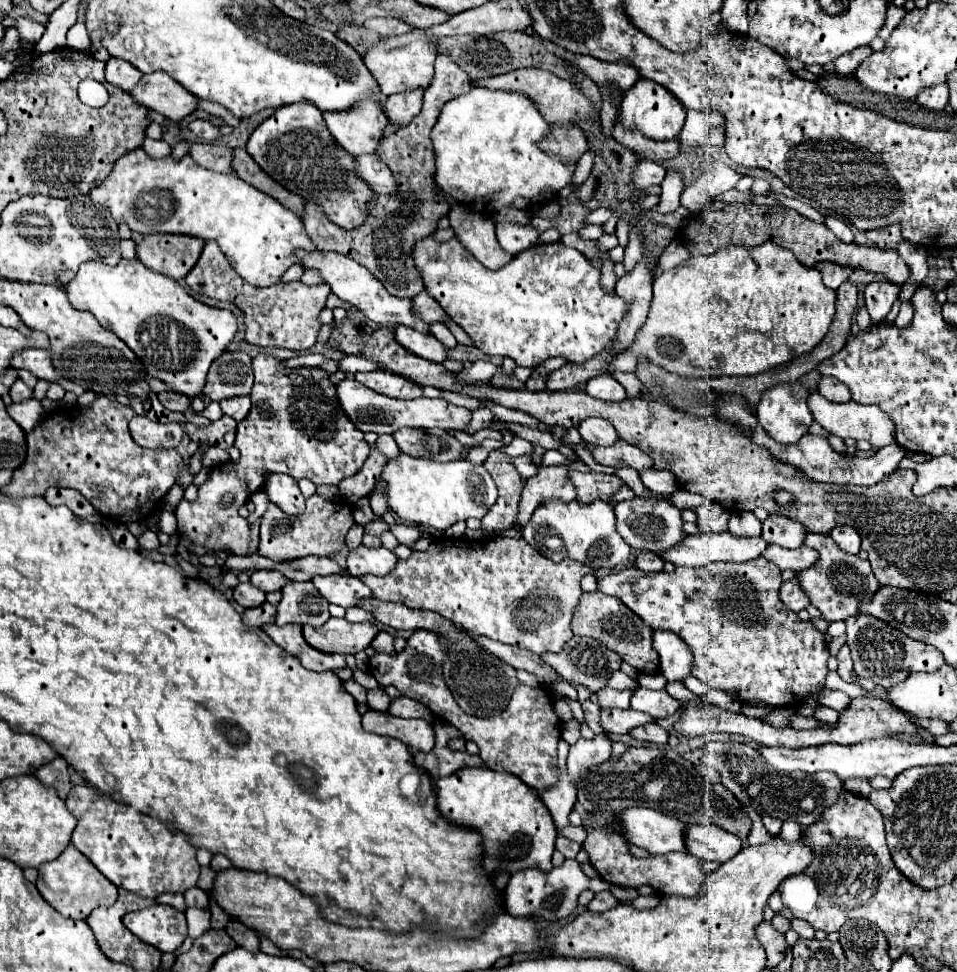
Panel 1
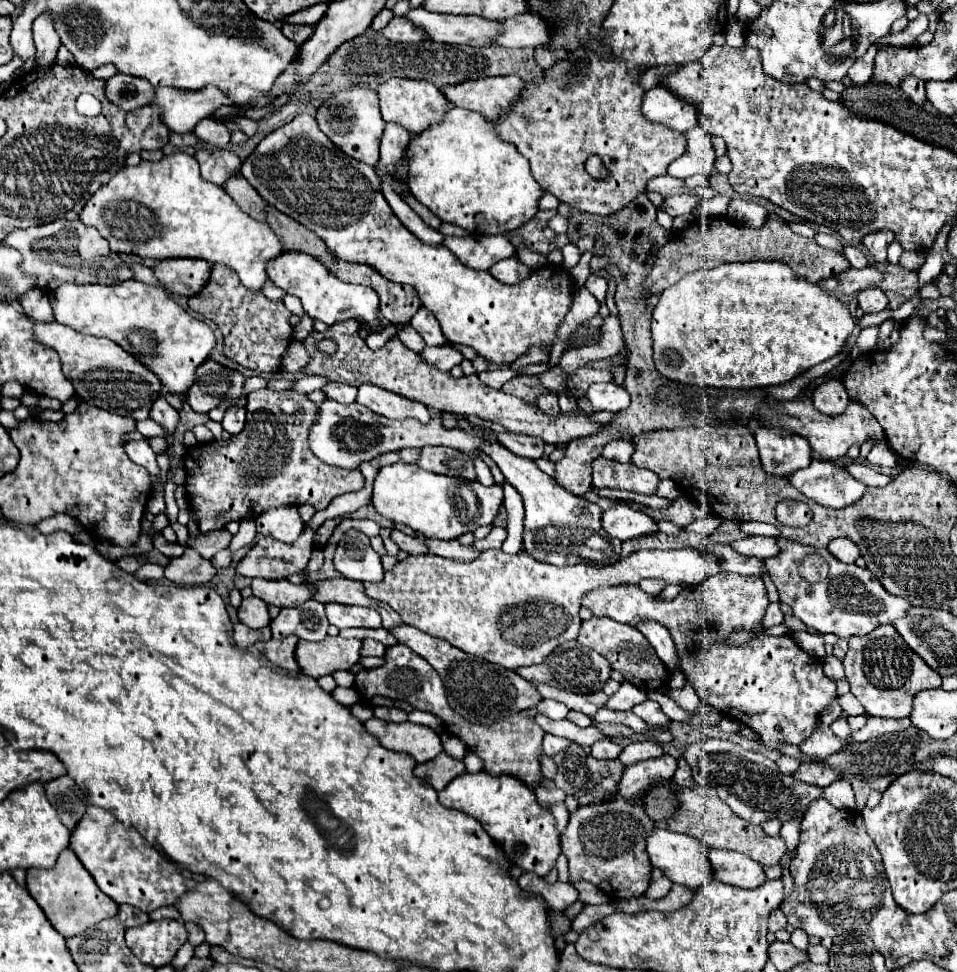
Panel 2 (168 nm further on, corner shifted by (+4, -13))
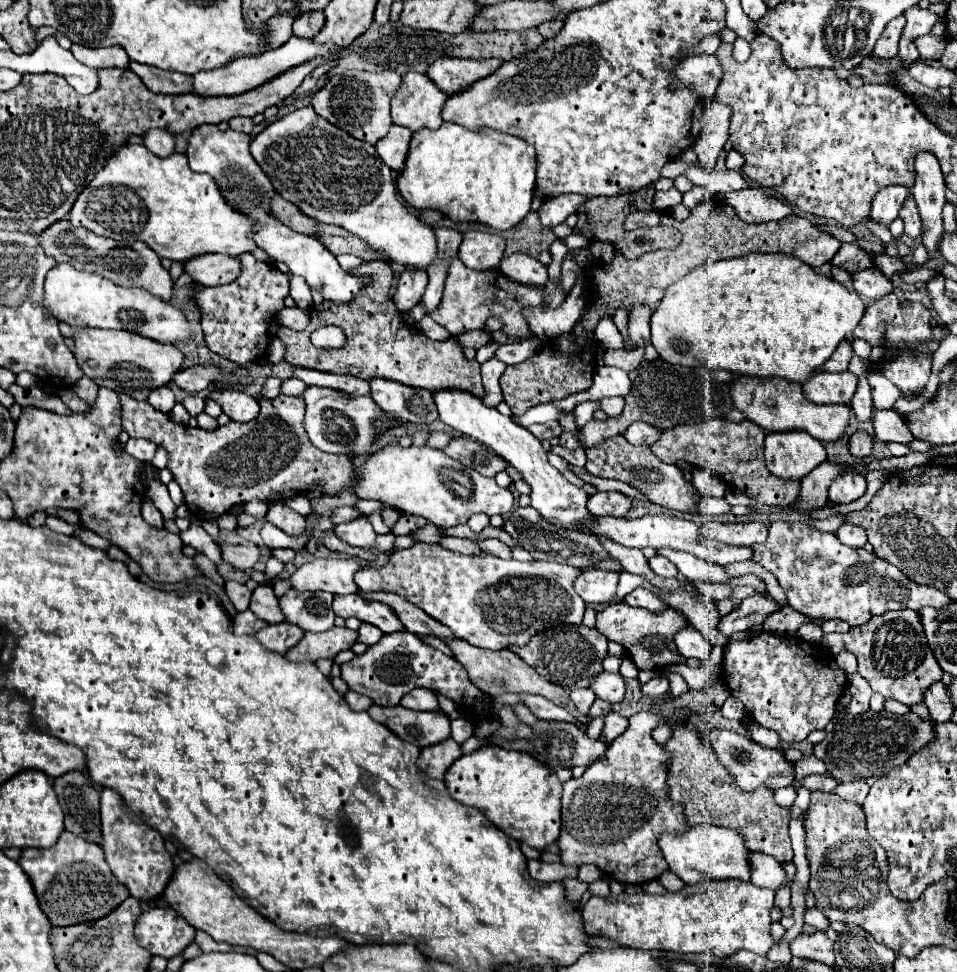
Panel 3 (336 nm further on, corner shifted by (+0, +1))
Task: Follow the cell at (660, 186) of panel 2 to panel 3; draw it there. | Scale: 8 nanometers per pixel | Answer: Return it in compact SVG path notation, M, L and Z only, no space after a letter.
M695 166L695 168L687 170L685 176L693 184L701 184L701 186L709 188L713 194L723 194L723 192L735 192L735 190L749 188L749 184L745 182L745 178L737 170L717 172L717 170L703 170L703 168Z

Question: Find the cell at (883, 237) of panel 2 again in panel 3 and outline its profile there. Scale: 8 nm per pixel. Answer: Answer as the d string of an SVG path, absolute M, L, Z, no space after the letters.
M893 184L893 186L881 188L871 202L871 218L879 224L891 224L899 216L899 210L903 208L909 196L911 196L911 190L907 186Z

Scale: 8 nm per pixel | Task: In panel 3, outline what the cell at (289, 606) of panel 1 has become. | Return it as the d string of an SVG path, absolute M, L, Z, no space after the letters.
M287 590L281 598L281 610L291 624L297 624L305 632L323 632L333 628L333 594L329 592L297 592Z

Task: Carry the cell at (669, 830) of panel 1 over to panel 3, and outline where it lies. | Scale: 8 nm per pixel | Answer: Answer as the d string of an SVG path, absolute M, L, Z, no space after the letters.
M693 826L685 834L665 834L661 838L661 850L669 862L671 872L675 872L685 884L697 884L707 880L741 880L749 882L749 846L743 836L735 830L721 826Z

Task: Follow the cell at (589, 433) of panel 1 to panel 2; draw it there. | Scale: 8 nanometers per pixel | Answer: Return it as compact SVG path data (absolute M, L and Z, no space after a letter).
M623 438L607 442L601 450L603 458L611 458L611 460L617 460L617 462L629 462L631 454L633 454L633 444L629 440L623 440Z

